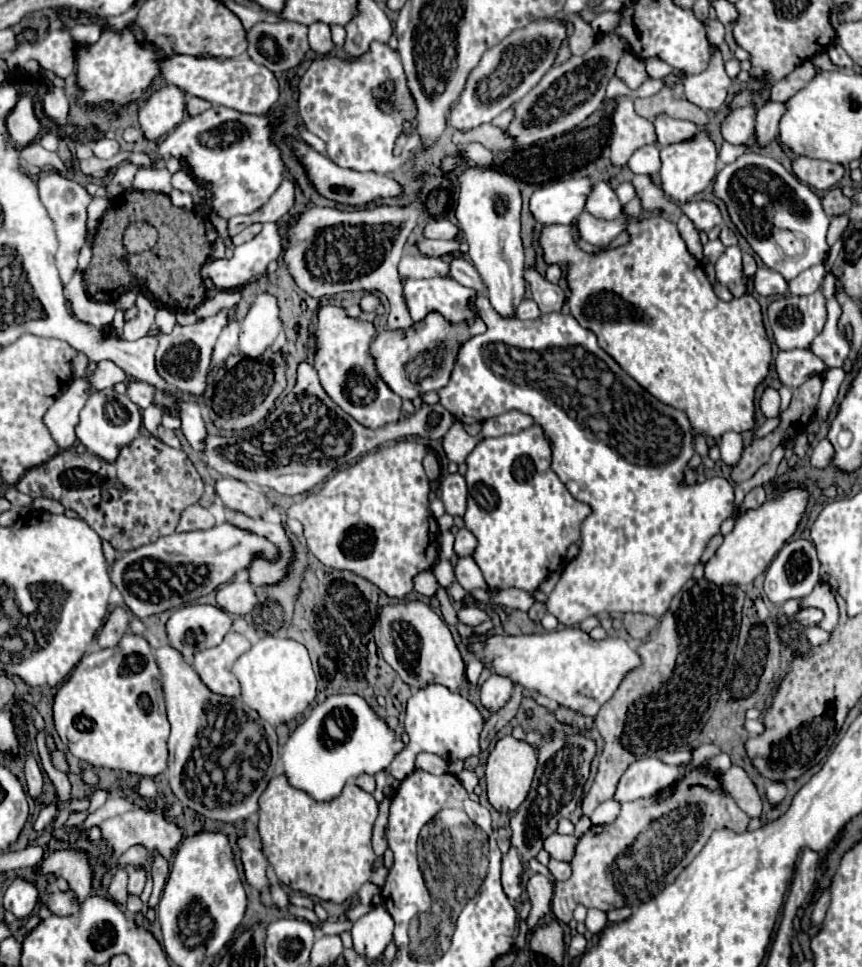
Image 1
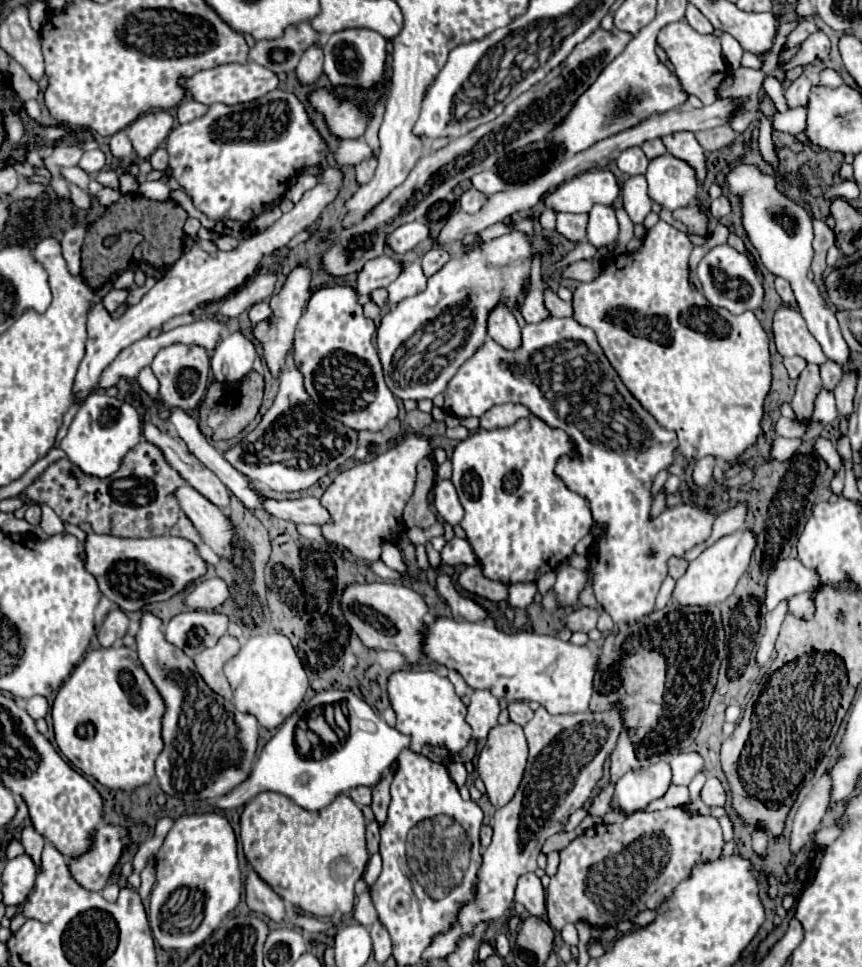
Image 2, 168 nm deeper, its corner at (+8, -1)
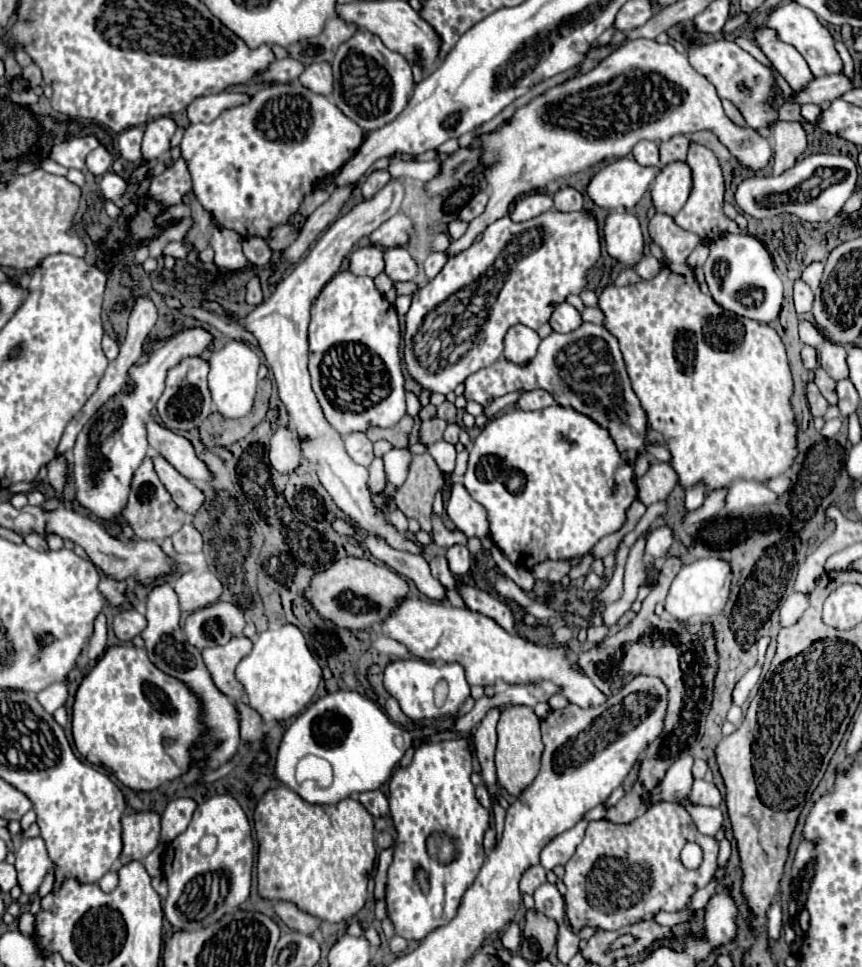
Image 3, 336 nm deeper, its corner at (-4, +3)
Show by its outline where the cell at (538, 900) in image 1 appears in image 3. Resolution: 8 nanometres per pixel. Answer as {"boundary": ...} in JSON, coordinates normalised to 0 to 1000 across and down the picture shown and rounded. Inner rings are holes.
{"boundary":[[[622,893],[622,896],[615,896],[608,904],[606,904],[606,908],[603,908],[603,922],[606,925],[617,925],[626,914],[631,914],[633,912],[633,900],[626,896],[626,893]]]}

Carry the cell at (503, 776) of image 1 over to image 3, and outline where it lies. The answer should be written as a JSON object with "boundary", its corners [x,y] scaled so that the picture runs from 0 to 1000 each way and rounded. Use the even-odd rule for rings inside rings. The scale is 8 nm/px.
{"boundary":[[[587,730],[580,736],[578,745],[578,774],[575,774],[575,798],[578,809],[594,823],[603,823],[606,817],[619,807],[626,794],[629,782],[629,759],[626,759],[626,743],[619,738],[615,730]]]}

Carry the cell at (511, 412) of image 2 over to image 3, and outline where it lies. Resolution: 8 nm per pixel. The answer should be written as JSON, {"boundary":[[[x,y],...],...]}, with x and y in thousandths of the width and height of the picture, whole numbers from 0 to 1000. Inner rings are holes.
{"boundary":[[[615,403],[601,414],[601,422],[606,424],[626,424],[640,418],[643,418],[643,412],[633,403]]]}

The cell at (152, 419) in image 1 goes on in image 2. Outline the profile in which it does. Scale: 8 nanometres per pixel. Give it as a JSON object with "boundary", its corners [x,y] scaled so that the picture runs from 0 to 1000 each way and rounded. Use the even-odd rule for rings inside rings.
{"boundary":[[[174,436],[167,438],[167,453],[176,459],[181,459],[197,482],[209,488],[209,492],[227,505],[234,513],[239,513],[246,521],[253,525],[265,525],[267,523],[267,509],[265,505],[255,498],[255,494],[244,488],[227,472],[223,472],[216,463],[216,459],[206,459],[209,453],[190,453],[190,449]]]}

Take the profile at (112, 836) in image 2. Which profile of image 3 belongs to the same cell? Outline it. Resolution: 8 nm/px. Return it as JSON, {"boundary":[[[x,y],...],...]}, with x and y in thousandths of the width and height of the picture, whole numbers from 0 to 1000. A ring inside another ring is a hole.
{"boundary":[[[155,840],[142,846],[142,893],[151,889],[169,887],[186,869],[186,842],[183,840]]]}

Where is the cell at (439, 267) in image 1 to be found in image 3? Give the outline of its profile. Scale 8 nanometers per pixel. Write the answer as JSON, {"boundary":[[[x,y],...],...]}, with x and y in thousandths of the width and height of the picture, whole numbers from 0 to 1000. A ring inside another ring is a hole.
{"boundary":[[[422,254],[406,263],[406,275],[404,279],[413,285],[429,285],[434,287],[445,279],[445,267],[443,256],[439,254]]]}

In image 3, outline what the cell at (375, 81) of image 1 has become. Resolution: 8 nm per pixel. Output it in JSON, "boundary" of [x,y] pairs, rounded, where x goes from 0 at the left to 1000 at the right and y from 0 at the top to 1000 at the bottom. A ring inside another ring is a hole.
{"boundary":[[[434,176],[434,178],[425,184],[425,188],[420,190],[420,203],[422,203],[422,205],[432,205],[434,199],[443,196],[452,186],[455,186],[455,182],[452,182],[448,176]]]}

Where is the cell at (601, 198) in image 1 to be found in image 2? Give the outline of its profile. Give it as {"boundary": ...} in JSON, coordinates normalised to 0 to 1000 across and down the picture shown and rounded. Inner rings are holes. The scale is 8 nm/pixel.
{"boundary":[[[689,211],[682,230],[682,250],[691,256],[705,256],[717,246],[717,230],[710,213]]]}

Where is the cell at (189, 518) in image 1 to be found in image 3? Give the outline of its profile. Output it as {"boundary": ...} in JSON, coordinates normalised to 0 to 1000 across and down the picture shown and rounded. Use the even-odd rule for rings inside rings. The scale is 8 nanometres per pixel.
{"boundary":[[[216,540],[216,542],[200,554],[200,563],[202,563],[202,569],[204,569],[206,573],[232,571],[232,569],[234,569],[234,554],[232,554],[232,550],[230,550],[220,540]]]}

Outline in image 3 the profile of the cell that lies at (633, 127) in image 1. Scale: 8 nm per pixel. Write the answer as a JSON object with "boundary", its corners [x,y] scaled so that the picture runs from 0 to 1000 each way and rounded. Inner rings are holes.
{"boundary":[[[782,141],[766,149],[766,170],[773,172],[777,168],[794,168],[800,153],[798,141]]]}

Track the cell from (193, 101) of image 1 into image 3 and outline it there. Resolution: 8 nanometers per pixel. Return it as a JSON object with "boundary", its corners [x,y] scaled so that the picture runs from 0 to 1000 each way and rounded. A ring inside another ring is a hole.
{"boundary":[[[255,95],[255,97],[234,99],[234,101],[227,101],[218,110],[218,122],[220,122],[223,128],[227,128],[227,126],[246,126],[260,114],[271,112],[276,108],[285,108],[285,103],[290,103],[290,99],[281,97],[281,95]]]}

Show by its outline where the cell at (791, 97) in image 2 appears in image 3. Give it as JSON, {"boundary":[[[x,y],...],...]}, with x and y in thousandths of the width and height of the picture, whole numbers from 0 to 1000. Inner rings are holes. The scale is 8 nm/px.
{"boundary":[[[912,2],[912,4],[905,4],[903,8],[898,8],[891,17],[889,17],[889,27],[896,29],[903,37],[903,41],[907,43],[914,43],[919,46],[930,58],[933,62],[937,64],[942,77],[947,81],[951,79],[958,79],[958,77],[970,77],[970,74],[977,74],[977,62],[968,50],[968,39],[965,35],[961,33],[958,27],[954,27],[947,19],[944,12],[940,12],[937,8],[930,8],[928,4],[921,4],[921,2]]]}

